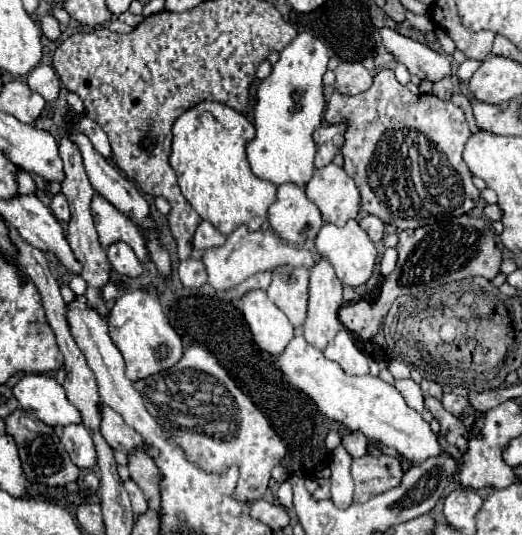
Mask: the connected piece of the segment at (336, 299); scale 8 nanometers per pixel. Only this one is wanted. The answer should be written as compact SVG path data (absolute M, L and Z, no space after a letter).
M317 257L317 263L311 267L309 279L309 311L303 325L305 339L315 349L323 351L327 343L343 329L339 321L339 307L343 305L343 285L337 279L333 267L327 259Z

